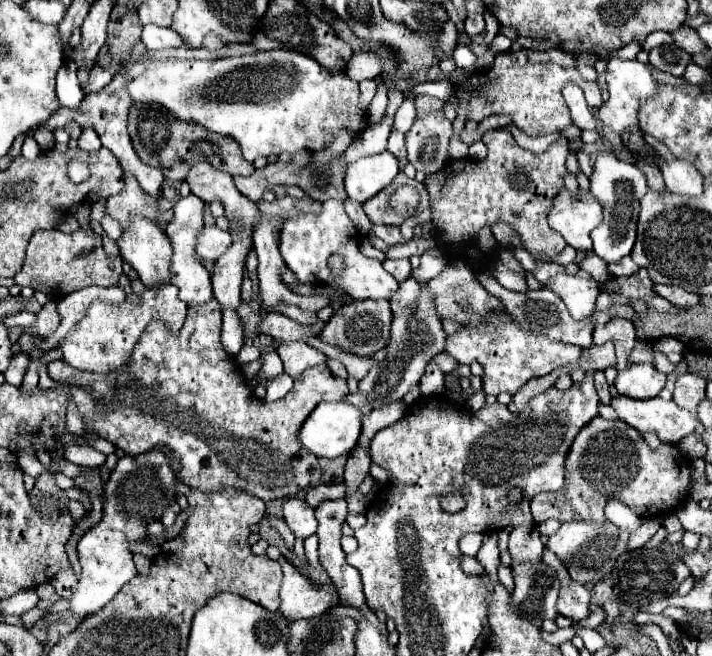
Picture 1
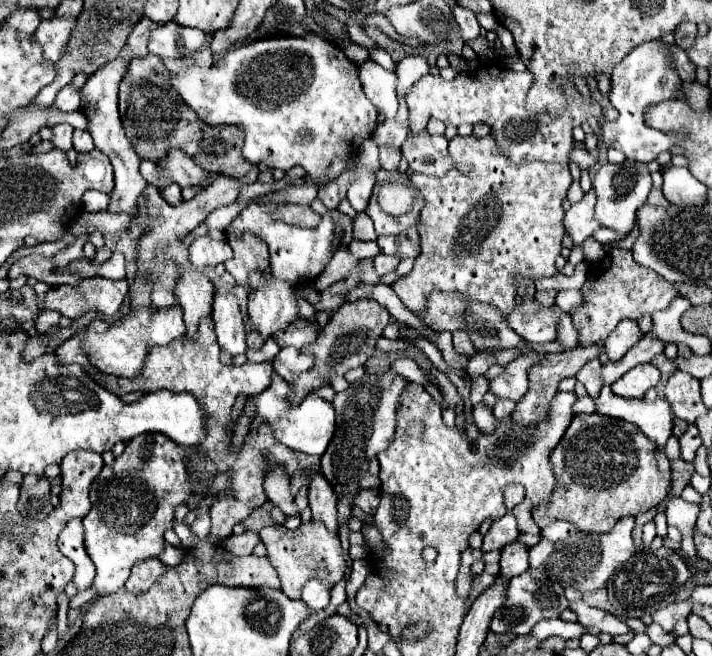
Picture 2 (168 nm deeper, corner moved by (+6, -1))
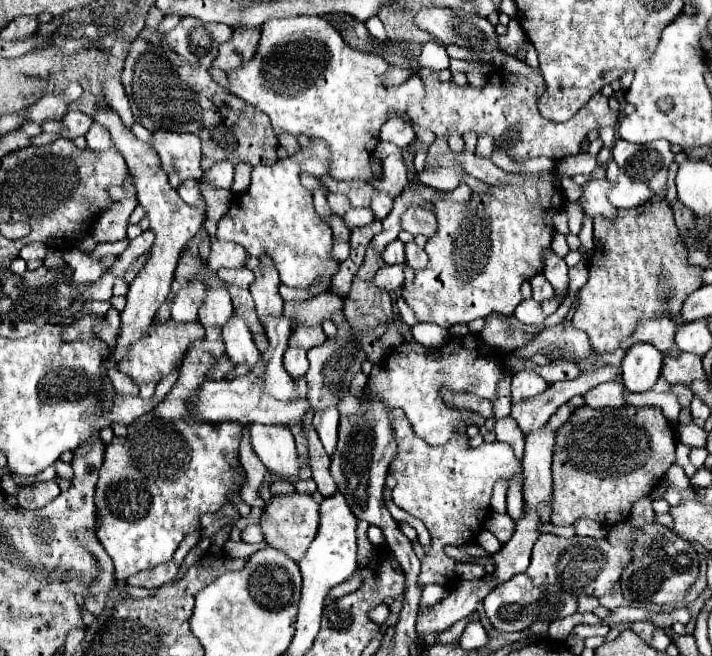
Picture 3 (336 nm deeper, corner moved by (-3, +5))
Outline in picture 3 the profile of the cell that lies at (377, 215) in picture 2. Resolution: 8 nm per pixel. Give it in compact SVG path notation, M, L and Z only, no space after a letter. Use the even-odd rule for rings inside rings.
M409 208L401 218L401 226L413 236L423 234L425 238L433 238L437 232L437 218L427 208Z

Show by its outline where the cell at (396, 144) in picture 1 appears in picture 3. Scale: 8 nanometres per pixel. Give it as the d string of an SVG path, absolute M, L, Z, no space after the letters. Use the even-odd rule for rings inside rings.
M401 154L387 156L383 160L383 176L379 180L373 180L373 186L387 192L391 198L397 198L407 184L409 180L407 180L407 168L403 156Z

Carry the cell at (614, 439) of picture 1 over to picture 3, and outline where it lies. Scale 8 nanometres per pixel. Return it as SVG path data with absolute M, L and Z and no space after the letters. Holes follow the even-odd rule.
M589 406L577 408L555 434L551 522L555 526L569 526L579 518L589 518L609 526L625 522L633 502L653 492L655 484L675 464L675 444L673 426L657 406L621 406L601 410Z

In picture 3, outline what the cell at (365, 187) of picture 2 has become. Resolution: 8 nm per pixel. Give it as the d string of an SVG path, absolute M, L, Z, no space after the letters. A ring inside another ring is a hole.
M375 190L375 196L373 196L373 200L371 200L371 210L373 210L375 218L383 220L383 218L389 214L391 208L393 208L393 200L391 200L385 192Z

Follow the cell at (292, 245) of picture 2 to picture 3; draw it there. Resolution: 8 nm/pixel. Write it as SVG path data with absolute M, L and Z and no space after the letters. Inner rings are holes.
M311 140L311 152L301 150L273 166L255 166L247 192L235 196L235 204L231 202L229 212L219 220L217 238L241 244L249 256L269 256L279 272L279 280L293 288L309 288L317 278L333 276L339 268L339 262L331 256L333 232L313 210L311 192L299 182L299 170L307 168L307 164L307 170L311 170L311 162L319 162L325 170L327 156L327 142Z

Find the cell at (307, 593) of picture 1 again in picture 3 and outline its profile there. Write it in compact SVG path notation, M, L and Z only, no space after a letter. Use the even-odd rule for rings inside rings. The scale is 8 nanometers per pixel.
M293 492L293 494L271 496L271 500L263 508L263 516L261 516L259 526L263 530L267 544L277 546L279 550L289 554L289 558L299 562L317 534L317 522L319 522L319 504L309 494Z

